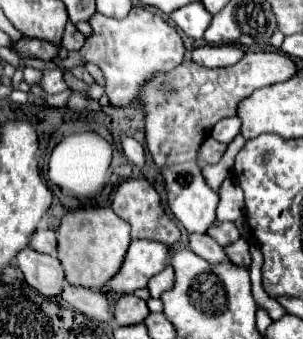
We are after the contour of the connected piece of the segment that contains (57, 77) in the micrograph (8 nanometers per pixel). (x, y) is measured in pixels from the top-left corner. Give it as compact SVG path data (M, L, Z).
M44 68L44 70L40 70L40 72L42 72L40 88L42 88L46 94L56 94L56 92L64 92L64 90L66 90L62 72L60 72L58 68L54 68L54 70Z

